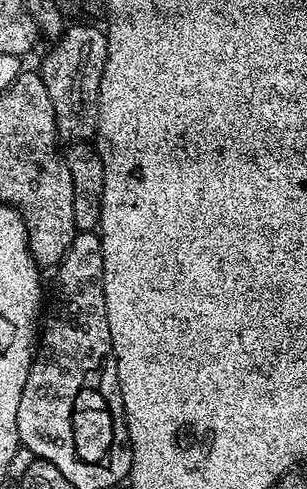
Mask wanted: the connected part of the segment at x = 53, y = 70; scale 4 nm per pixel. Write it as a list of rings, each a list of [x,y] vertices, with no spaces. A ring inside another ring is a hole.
[[[78,23],[75,27],[67,26],[61,37],[51,47],[54,48],[42,59],[40,74],[44,81],[44,89],[48,89],[48,97],[52,97],[52,113],[56,113],[58,138],[66,145],[93,140],[98,134],[100,77],[104,73],[108,57],[108,41],[105,30],[101,26],[89,27],[86,23]]]

